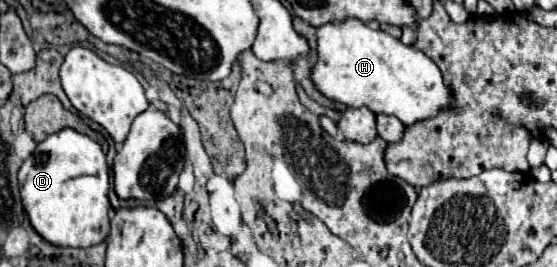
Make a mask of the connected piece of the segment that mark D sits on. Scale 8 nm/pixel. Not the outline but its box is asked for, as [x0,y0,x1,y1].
[18,129,108,247]

